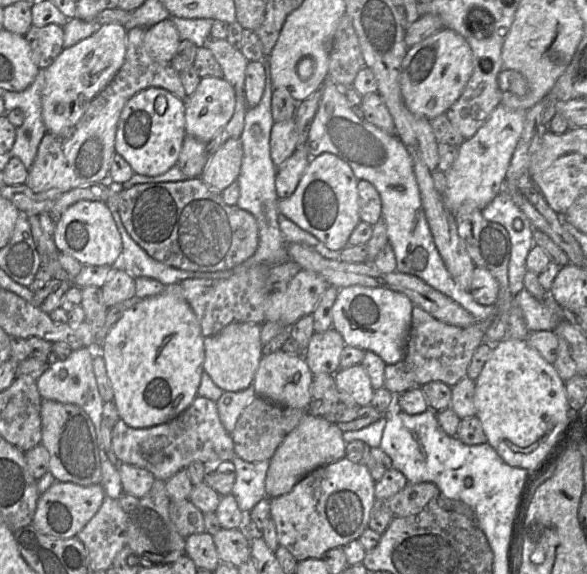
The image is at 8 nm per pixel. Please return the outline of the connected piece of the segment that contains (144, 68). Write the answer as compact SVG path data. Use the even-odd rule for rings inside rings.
M134 27L127 31L125 60L112 81L91 101L80 120L58 134L47 132L28 171L26 185L35 193L51 189L69 191L79 186L109 179L115 155L117 124L126 102L148 87L168 90L181 100L186 93L180 73L170 63L158 62L146 52L143 38L149 27Z

